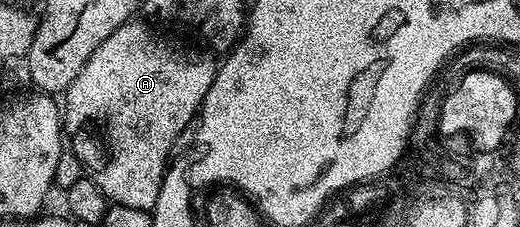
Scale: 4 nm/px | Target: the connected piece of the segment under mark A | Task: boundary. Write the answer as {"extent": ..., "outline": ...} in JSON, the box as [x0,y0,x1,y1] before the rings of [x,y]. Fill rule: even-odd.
{"extent":[63,21,218,211],"outline":[[[137,21],[122,24],[91,52],[63,95],[63,120],[71,120],[73,114],[75,136],[89,136],[98,130],[91,136],[97,158],[83,166],[108,201],[152,211],[171,162],[171,146],[183,128],[194,125],[218,63],[213,62],[212,53],[176,46],[160,38],[148,21]]]}

